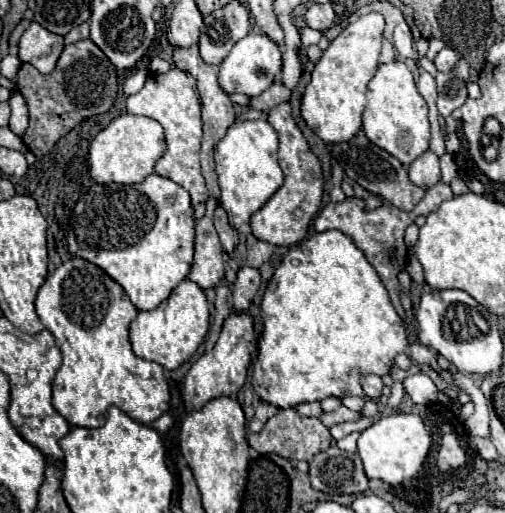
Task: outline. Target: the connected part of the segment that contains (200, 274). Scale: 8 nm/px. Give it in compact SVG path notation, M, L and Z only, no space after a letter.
M207 200L207 212L201 220L197 220L195 232L195 260L189 272L189 280L199 284L203 290L215 288L221 284L225 276L223 268L223 250L219 244L217 230L213 226L213 210L217 208L217 200Z

